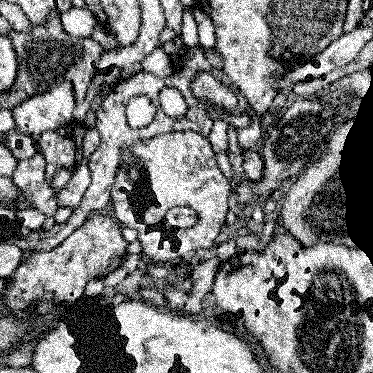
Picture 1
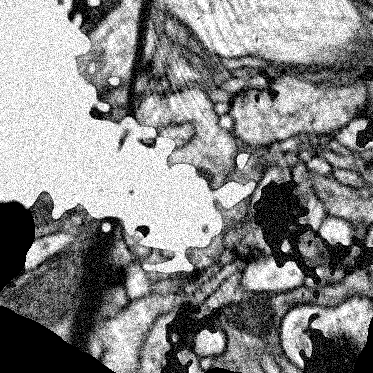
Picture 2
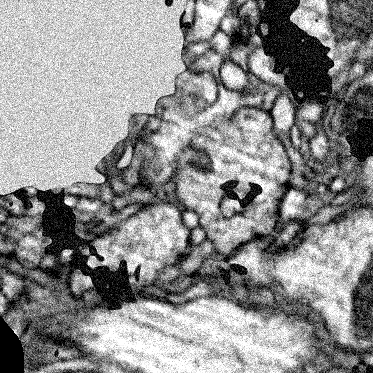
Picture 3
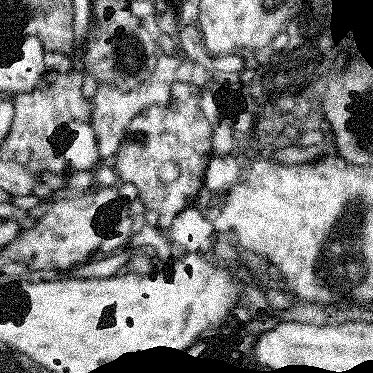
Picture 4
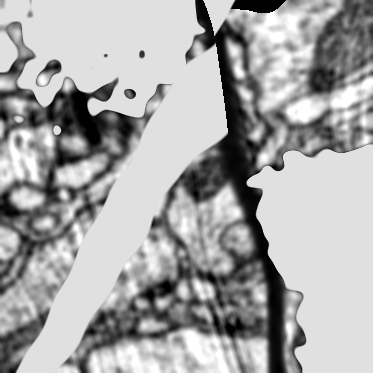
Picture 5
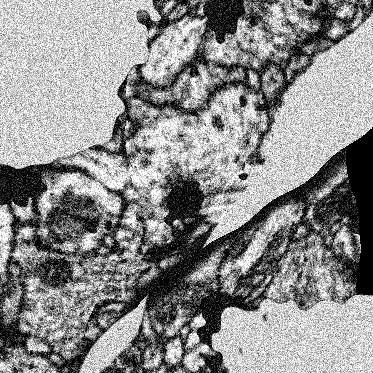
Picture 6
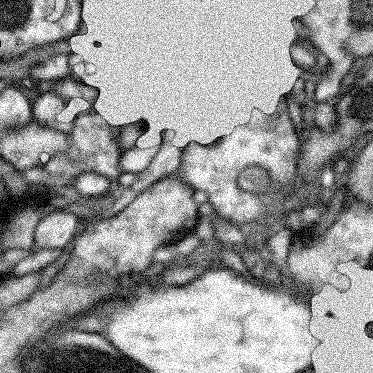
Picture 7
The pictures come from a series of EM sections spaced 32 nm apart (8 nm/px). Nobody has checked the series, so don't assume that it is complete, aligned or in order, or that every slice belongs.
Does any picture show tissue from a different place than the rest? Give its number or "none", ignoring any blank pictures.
6

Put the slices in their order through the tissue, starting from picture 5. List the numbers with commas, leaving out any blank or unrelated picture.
5, 7, 1, 2, 3, 4

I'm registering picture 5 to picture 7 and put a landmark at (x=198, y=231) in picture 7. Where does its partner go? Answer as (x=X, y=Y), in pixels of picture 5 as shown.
(x=179, y=288)

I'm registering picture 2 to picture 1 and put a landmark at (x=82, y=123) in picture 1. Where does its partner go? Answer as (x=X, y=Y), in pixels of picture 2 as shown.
(x=238, y=255)

